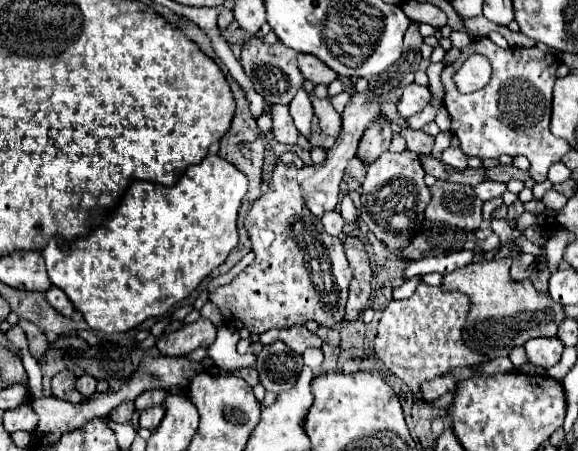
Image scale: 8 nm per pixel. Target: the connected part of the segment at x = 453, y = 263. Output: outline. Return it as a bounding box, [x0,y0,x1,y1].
[404,250,474,278]

